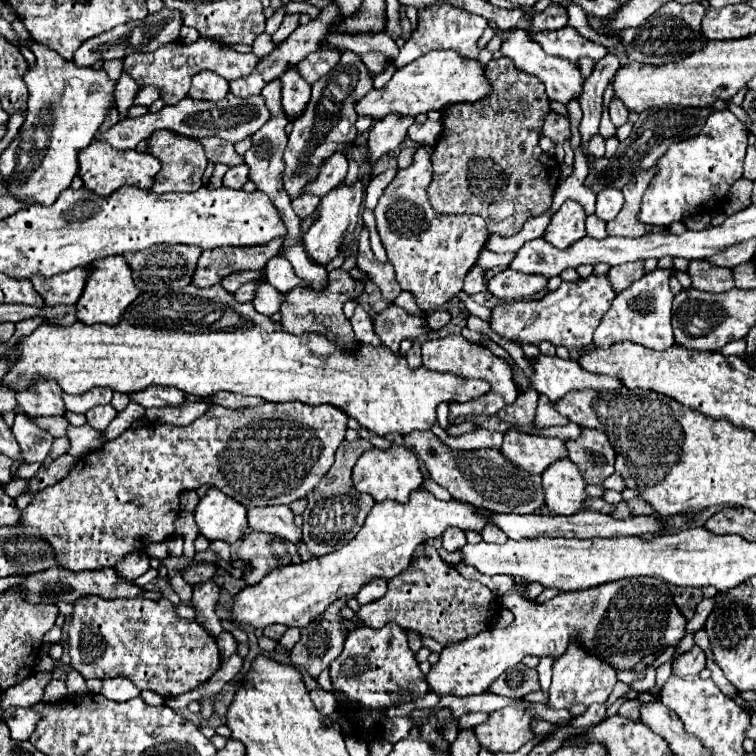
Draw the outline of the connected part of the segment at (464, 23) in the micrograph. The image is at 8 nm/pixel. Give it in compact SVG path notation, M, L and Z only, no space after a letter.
M436 4L432 8L422 8L422 10L418 10L418 14L424 20L418 20L418 30L400 48L398 58L393 61L397 69L410 63L410 60L415 60L432 50L454 50L464 58L476 58L478 56L476 42L482 36L484 28L488 26L486 18L468 14L468 12L458 10L458 8L450 6L450 4Z

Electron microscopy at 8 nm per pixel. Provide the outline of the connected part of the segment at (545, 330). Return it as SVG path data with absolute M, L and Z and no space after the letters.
M588 276L586 280L578 282L562 282L558 290L548 292L540 300L520 300L520 302L502 302L492 308L490 316L490 328L498 336L516 342L518 346L522 344L534 344L538 346L540 342L548 340L554 346L564 346L568 350L590 350L594 348L592 344L592 334L596 326L600 324L604 312L612 306L612 300L616 294L612 292L612 286L608 284L606 276Z

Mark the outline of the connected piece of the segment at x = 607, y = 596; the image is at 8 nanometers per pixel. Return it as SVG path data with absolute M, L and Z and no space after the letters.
M634 576L634 578L622 578L616 582L600 584L600 588L588 588L588 592L560 592L552 600L538 604L532 600L526 600L524 596L516 592L508 592L500 598L502 606L508 608L514 614L514 622L504 630L484 630L476 636L470 636L468 640L460 644L450 644L440 654L440 660L432 670L426 674L426 682L430 690L438 694L456 694L456 696L470 696L470 694L482 694L488 690L488 686L508 668L522 662L524 656L548 656L558 660L570 640L576 640L580 648L606 664L610 664L614 670L632 670L642 662L642 658L652 656L660 652L666 646L676 646L686 634L686 616L680 612L680 608L674 604L674 596L668 588L668 584L660 578L652 576Z

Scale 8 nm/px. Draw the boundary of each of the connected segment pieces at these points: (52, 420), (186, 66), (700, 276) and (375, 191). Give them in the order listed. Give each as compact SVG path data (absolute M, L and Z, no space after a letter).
M48 416L48 418L36 418L36 424L40 424L40 428L52 432L52 436L60 438L66 436L66 430L70 426L70 422L64 416Z
M200 36L192 44L170 42L170 44L164 44L164 46L160 46L151 53L133 52L123 59L123 70L136 80L136 84L140 88L156 86L156 88L160 88L160 98L166 104L176 104L176 102L180 102L182 98L188 96L190 80L196 72L200 72L200 70L218 70L222 74L222 78L226 78L230 82L230 80L238 80L238 78L248 76L256 68L258 60L260 58L252 52L242 54L242 52L236 52L234 48L230 48L228 44L220 42L220 40Z
M690 260L688 274L692 278L692 288L706 292L728 292L734 288L732 268L718 268L708 260Z
M398 168L387 169L384 173L370 181L366 189L364 208L368 208L368 210L374 210L376 208L380 196L382 196L388 184L395 177L397 170Z

